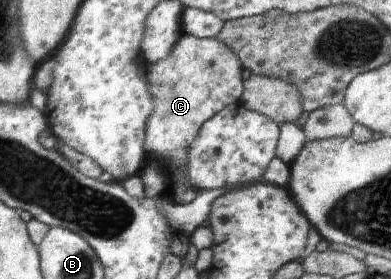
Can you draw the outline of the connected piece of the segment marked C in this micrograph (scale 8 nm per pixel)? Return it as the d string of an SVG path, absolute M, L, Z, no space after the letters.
M188 34L179 39L171 56L144 65L149 92L155 100L155 110L145 128L144 146L151 161L159 160L167 168L168 197L173 204L189 204L203 192L186 175L188 150L209 118L229 105L241 102L244 94L242 67L236 52L219 37L200 39Z

